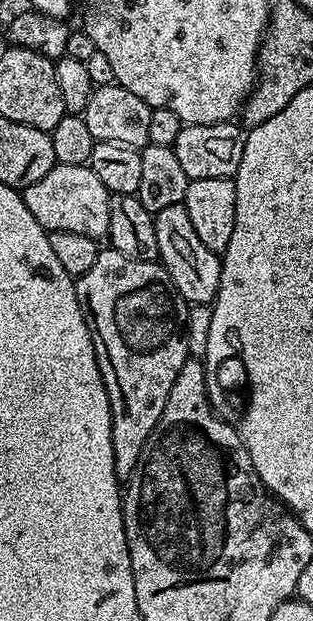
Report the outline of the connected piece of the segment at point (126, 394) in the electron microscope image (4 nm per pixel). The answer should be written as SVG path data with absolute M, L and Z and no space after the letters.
M111 247L101 248L98 259L94 259L94 267L90 267L86 275L75 278L75 282L78 303L84 312L100 374L108 392L116 475L117 478L127 479L136 470L148 437L166 407L166 399L170 399L170 387L174 387L178 371L182 371L182 367L190 359L185 333L190 306L174 287L163 265L156 261L130 259Z

